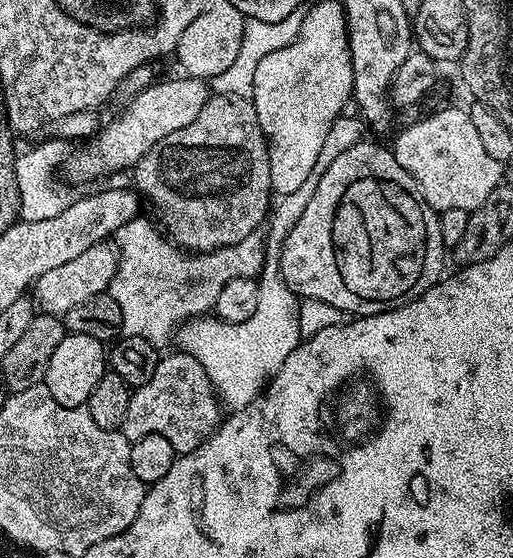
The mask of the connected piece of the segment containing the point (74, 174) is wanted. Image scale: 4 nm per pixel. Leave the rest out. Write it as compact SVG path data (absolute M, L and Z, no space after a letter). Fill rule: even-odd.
M167 79L164 83L152 82L151 86L134 92L130 96L131 104L120 113L119 119L112 123L104 122L93 138L80 151L72 150L63 160L61 171L67 174L68 184L91 183L102 175L111 175L114 171L134 168L135 164L161 141L161 137L169 137L169 133L177 133L177 129L185 129L205 109L209 98L209 87L202 79Z

